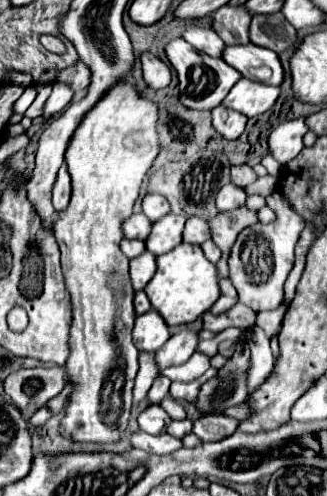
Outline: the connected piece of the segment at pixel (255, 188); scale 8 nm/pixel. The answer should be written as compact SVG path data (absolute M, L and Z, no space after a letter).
M266 175L266 177L258 177L256 183L250 183L248 187L244 187L244 191L246 191L246 195L264 195L264 197L268 197L276 189L276 183L278 183L276 177Z

